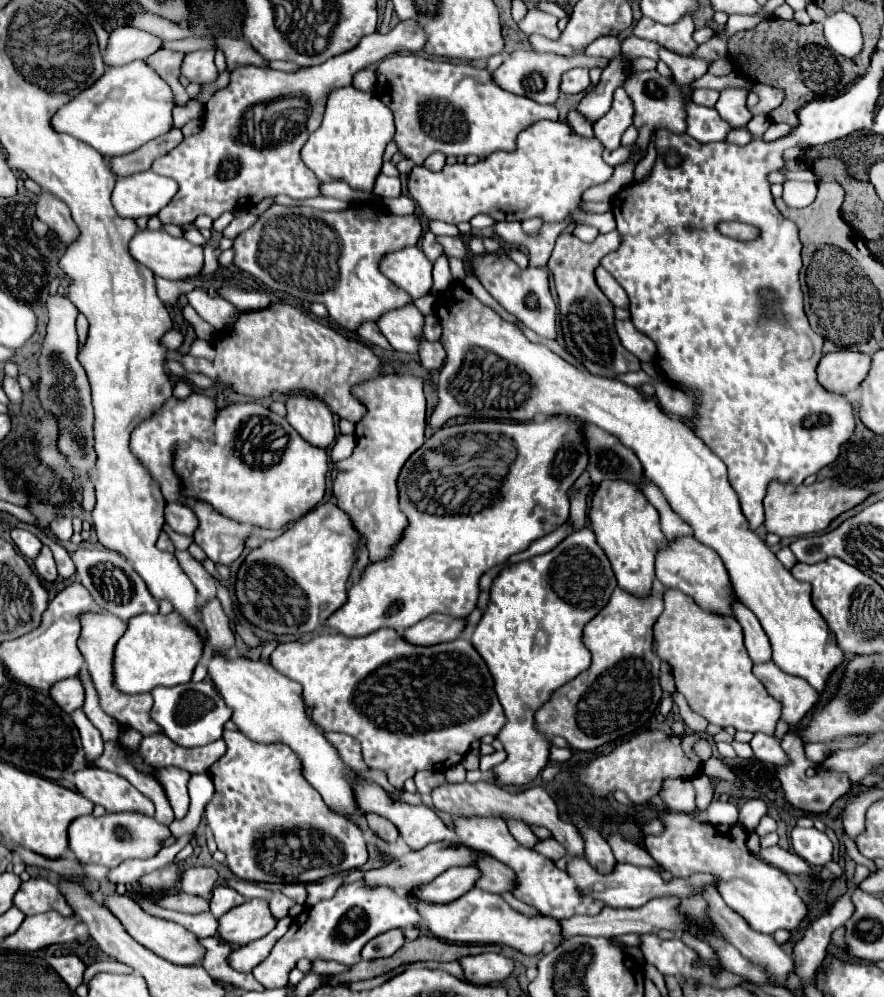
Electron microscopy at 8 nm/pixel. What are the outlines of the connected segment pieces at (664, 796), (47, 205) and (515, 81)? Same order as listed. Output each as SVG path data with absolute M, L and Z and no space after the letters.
M668 778L663 782L658 795L674 811L680 811L680 813L694 813L696 811L692 781L681 778Z
M44 193L38 197L36 215L40 221L44 221L50 227L50 231L54 231L58 235L58 239L64 245L74 243L76 237L80 235L80 229L76 227L76 223L70 217L70 209L52 193Z
M514 51L510 53L504 63L494 71L494 79L496 83L506 89L512 91L516 95L524 95L530 97L538 103L556 103L558 95L560 95L560 79L566 71L574 69L574 67L600 67L604 69L610 61L606 57L588 57L588 55L576 55L576 57L566 57L566 55L556 55L556 53L538 53L538 51Z

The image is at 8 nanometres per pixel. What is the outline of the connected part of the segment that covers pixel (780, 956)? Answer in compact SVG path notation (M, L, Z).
M706 885L700 895L702 895L702 897L706 899L706 903L708 903L708 907L706 907L706 917L712 921L712 925L714 925L716 929L720 929L720 933L724 935L724 939L726 939L728 943L736 945L736 949L738 949L744 957L748 957L750 961L754 961L754 963L758 963L758 965L766 965L768 971L772 973L772 977L774 977L776 981L784 981L786 975L788 975L788 971L792 971L794 961L792 961L790 955L786 955L786 953L782 951L782 947L774 941L774 937L772 937L772 935L766 935L766 933L754 931L754 929L746 923L744 917L740 917L734 909L730 909L730 907L724 903L724 899L720 897L720 893L718 893L714 887Z

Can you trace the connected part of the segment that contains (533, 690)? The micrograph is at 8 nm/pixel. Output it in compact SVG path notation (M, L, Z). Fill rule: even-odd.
M588 527L570 533L550 553L506 567L494 579L490 589L490 603L478 627L474 629L470 641L476 647L476 651L484 657L496 681L496 693L508 719L498 733L498 739L504 743L508 757L504 763L494 767L502 785L518 785L518 787L526 785L546 767L550 757L550 741L544 733L536 729L534 713L542 707L542 703L546 703L552 697L556 689L560 689L562 685L566 685L568 681L572 681L584 669L590 667L590 651L582 643L582 629L608 603L614 587L616 587L616 577L612 573L610 561L604 555L604 551L596 545L594 533Z

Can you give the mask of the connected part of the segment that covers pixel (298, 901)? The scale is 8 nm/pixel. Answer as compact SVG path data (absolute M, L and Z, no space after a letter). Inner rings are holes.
M292 883L292 885L284 885L282 893L286 893L288 897L292 897L295 902L294 909L291 908L288 916L295 918L301 912L298 912L298 905L303 906L306 903L306 885L304 883Z

